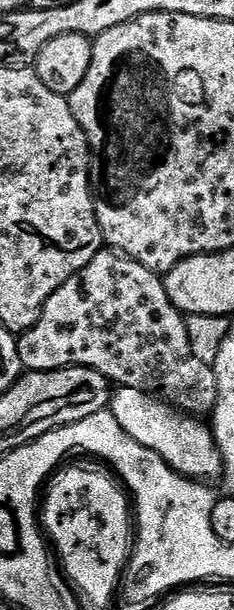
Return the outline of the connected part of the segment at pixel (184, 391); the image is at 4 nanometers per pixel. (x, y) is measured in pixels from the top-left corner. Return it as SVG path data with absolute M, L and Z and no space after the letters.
M115 251L94 255L82 271L66 279L66 283L46 299L38 323L19 334L16 346L21 366L34 373L55 369L93 369L107 377L113 386L134 387L134 391L149 393L197 419L216 411L216 370L211 365L204 365L202 359L194 355L185 314L170 303L161 274Z

